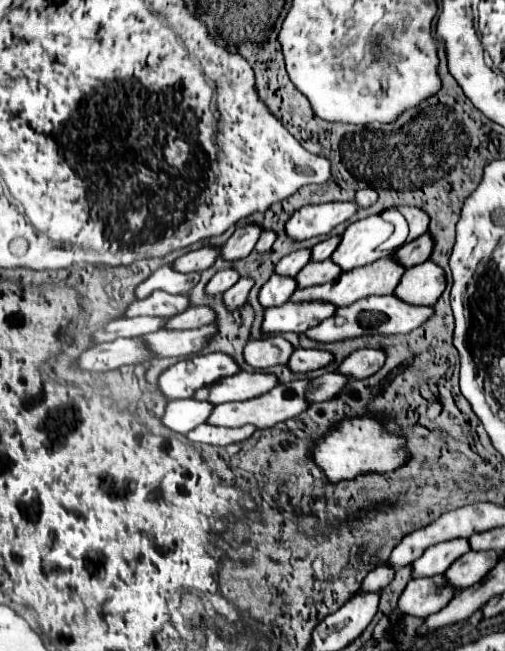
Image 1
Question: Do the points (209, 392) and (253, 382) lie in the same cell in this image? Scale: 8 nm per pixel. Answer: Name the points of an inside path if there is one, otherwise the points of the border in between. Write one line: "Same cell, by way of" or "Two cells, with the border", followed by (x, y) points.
Same cell, by way of (231, 391)

